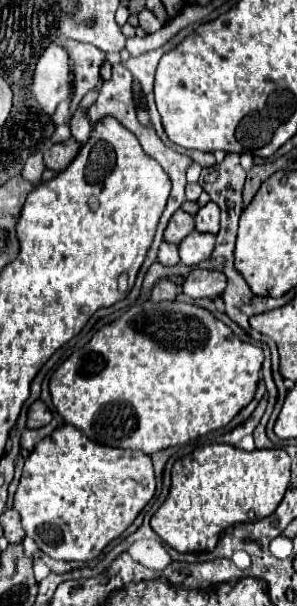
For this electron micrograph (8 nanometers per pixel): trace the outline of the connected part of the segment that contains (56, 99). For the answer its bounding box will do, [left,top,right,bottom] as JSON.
[32,44,72,114]

